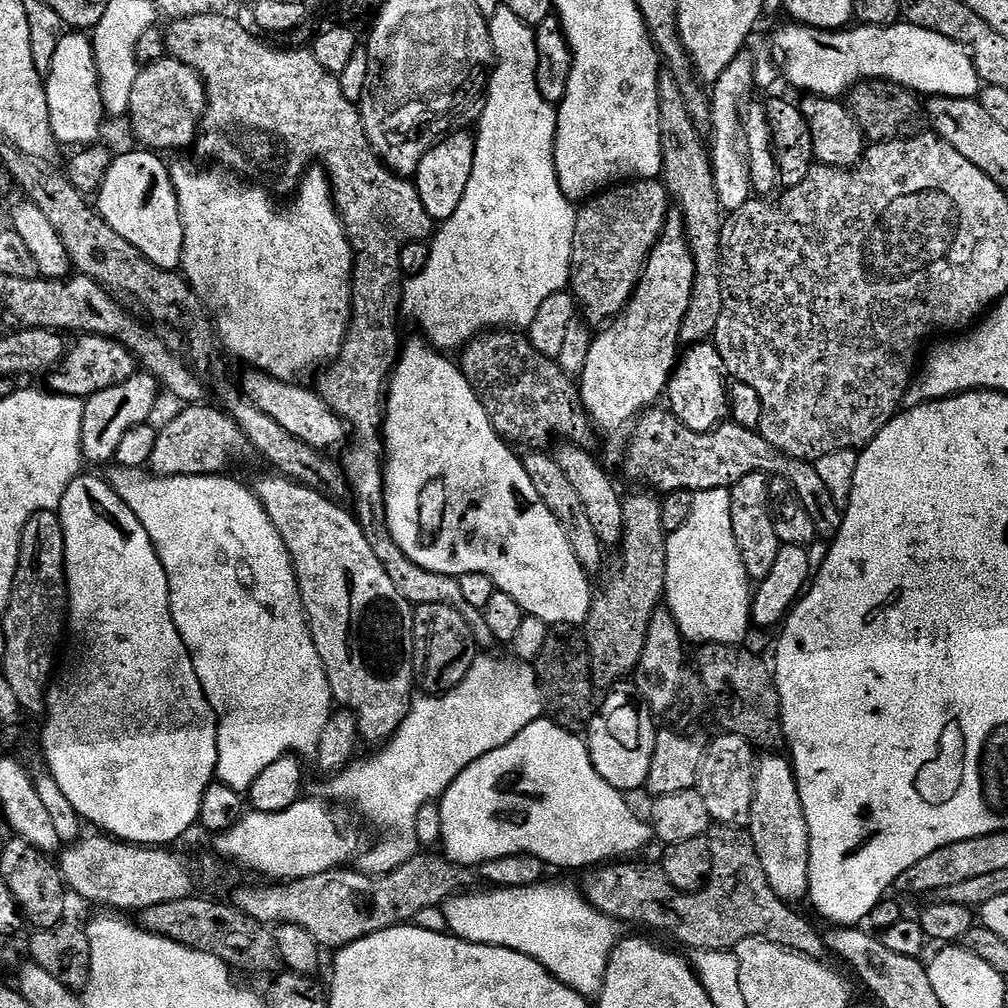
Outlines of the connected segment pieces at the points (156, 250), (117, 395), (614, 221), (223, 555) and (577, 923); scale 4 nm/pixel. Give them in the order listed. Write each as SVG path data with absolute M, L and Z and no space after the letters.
M152 150L140 152L124 152L115 157L106 170L106 182L102 182L98 193L98 211L100 217L130 246L134 246L154 266L167 272L176 272L181 267L184 258L184 227L180 217L180 203L172 185L172 173L167 163L159 160L157 153Z
M137 374L118 386L110 386L84 400L84 417L82 418L82 434L80 449L84 451L85 461L91 464L104 464L115 461L116 451L122 438L134 426L147 424L153 418L152 411L156 408L156 399L162 396L162 389L155 376Z
M659 179L615 185L593 196L577 211L570 291L589 325L607 325L624 311L654 246L660 241L669 211L668 189Z
M113 467L110 483L113 490L140 517L142 526L146 526L146 534L150 534L152 545L156 548L158 558L166 570L168 589L170 590L170 610L174 618L174 626L178 626L178 634L194 662L194 670L202 682L202 690L216 715L216 733L218 734L218 766L215 779L221 784L230 786L230 790L244 794L248 787L266 770L266 766L278 762L278 758L299 754L304 758L315 757L316 747L320 741L322 730L326 730L326 722L334 708L330 682L326 678L326 670L322 666L322 658L318 658L318 650L312 641L312 631L308 628L308 618L304 614L304 603L300 601L300 587L296 581L296 571L292 565L290 554L278 534L274 530L274 522L260 505L260 499L255 491L236 480L227 480L224 474L209 474L206 476L162 476L147 474L139 468Z
M544 887L484 890L488 892L469 890L461 895L452 896L442 906L448 923L447 931L460 940L469 940L471 944L489 944L532 956L555 980L561 980L578 995L585 998L599 997L604 985L608 959L621 939L622 933L619 932L621 929L617 921L594 910L589 906L587 899L581 893L579 896L574 889Z

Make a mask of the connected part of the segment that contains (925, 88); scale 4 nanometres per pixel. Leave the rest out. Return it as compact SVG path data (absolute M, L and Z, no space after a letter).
M795 22L787 23L773 34L770 51L783 79L785 76L794 87L801 88L801 93L840 98L853 88L873 80L887 80L889 84L900 84L909 92L924 98L976 98L982 91L982 81L971 56L964 51L963 46L955 44L953 40L934 30L919 28L907 22L897 22L888 28L856 26L851 30L825 30Z

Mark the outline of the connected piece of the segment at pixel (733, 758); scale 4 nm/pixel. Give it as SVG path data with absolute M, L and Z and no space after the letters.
M720 734L720 737L704 750L704 761L700 763L700 774L696 777L696 788L702 802L706 802L706 810L710 810L710 818L720 826L744 826L749 823L752 814L752 795L754 794L754 756L753 749L747 740L737 736Z

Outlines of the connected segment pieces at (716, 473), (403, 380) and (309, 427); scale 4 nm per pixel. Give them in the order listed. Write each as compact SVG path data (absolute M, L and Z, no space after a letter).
M653 406L636 421L634 431L626 444L626 453L628 452L628 472L636 480L641 480L644 484L649 484L652 489L660 494L669 492L691 492L696 493L706 490L718 490L719 488L731 489L746 474L767 473L769 477L775 478L780 475L785 485L790 486L791 491L806 506L810 518L814 518L817 537L835 538L840 533L840 527L844 521L844 513L834 502L834 497L830 494L830 489L822 483L822 478L818 474L815 463L806 460L795 460L790 458L784 452L779 452L766 438L760 435L757 430L746 430L742 426L731 422L720 424L713 432L695 432L686 426L670 410L663 407Z
M423 341L405 343L398 353L396 368L392 371L392 378L388 381L386 393L386 411L384 414L384 455L386 467L384 470L384 489L386 490L386 518L390 526L390 534L394 534L394 542L422 570L428 570L434 574L443 576L455 576L457 578L466 574L486 574L496 584L499 591L510 594L514 602L527 615L538 618L542 623L555 626L555 624L576 624L583 625L588 619L588 611L594 599L594 587L590 581L589 573L578 562L558 518L538 498L538 490L534 490L534 482L530 482L530 474L526 474L523 459L515 456L513 449L497 434L482 402L474 394L470 382L466 382L464 373L460 371L455 363L447 360L447 355L441 354L434 348L427 346Z
M248 370L245 373L242 392L249 403L262 410L262 414L270 414L270 418L274 418L274 422L278 422L278 426L283 426L289 434L294 434L294 438L325 454L331 453L331 448L339 449L345 443L344 421L339 420L332 408L326 406L317 391L298 388L298 384L294 382L275 380L268 373L259 370Z

